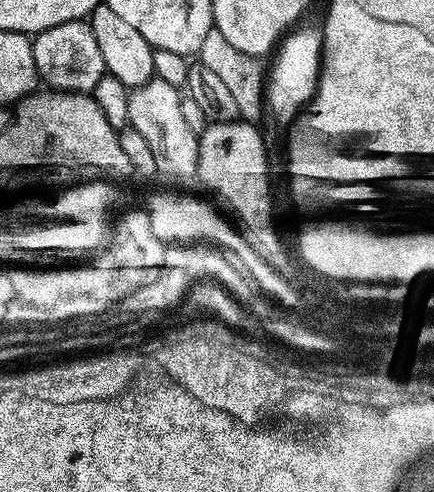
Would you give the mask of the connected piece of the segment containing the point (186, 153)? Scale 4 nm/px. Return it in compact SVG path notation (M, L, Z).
M152 79L142 86L131 89L129 125L146 138L150 151L154 154L154 166L157 173L176 184L188 184L197 179L198 146L200 138L197 132L186 126L182 114L181 89L170 86L170 82Z

